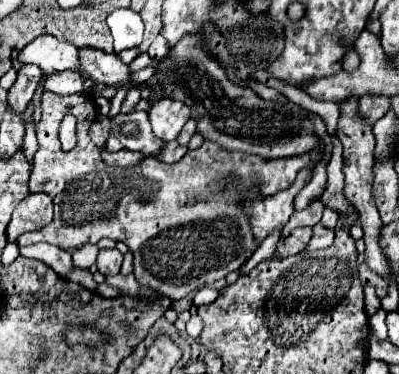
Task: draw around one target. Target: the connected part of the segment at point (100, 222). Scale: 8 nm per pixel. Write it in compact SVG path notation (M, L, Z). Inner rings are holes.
M43 92L41 120L37 124L39 150L33 158L29 190L47 192L53 198L55 218L49 226L23 234L17 244L47 242L73 252L101 238L121 240L135 256L137 280L171 300L181 300L225 278L251 258L257 246L253 246L249 222L237 208L237 200L253 182L261 182L263 194L273 194L289 188L305 164L319 162L319 158L309 158L309 154L263 160L253 154L225 150L215 142L203 142L201 148L189 150L175 164L145 158L135 172L133 168L117 170L101 160L101 150L89 140L89 126L95 118L97 106L91 96ZM65 114L75 114L77 118L77 146L69 152L61 150L57 138L57 128ZM231 172L243 180L241 186L215 184L217 178Z

